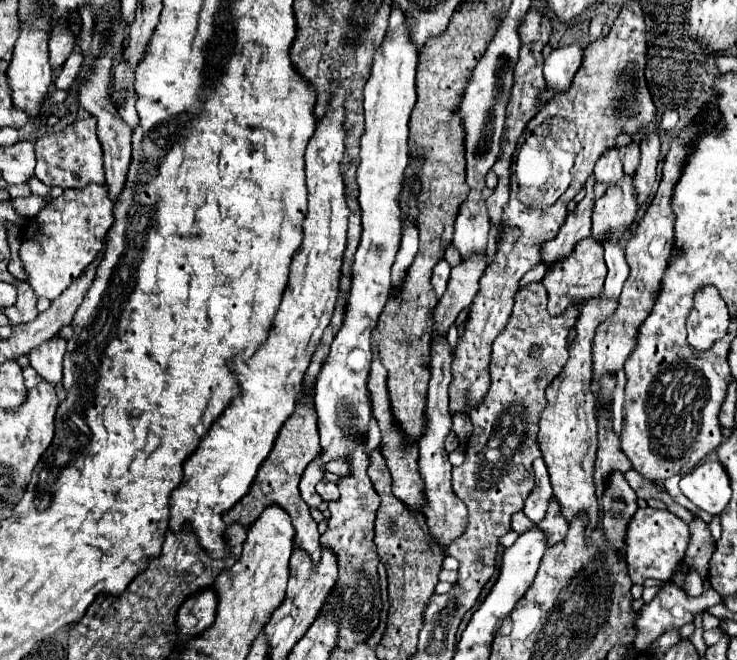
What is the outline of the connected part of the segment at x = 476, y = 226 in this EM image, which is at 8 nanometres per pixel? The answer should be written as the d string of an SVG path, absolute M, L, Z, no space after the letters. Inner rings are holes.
M470 191L466 201L458 209L452 245L460 251L462 257L482 253L486 249L488 229L490 229L490 219L484 197L480 191Z

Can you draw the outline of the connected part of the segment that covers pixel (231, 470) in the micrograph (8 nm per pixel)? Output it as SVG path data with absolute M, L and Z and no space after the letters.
M334 89L330 103L326 107L326 113L316 125L316 131L308 143L306 149L306 187L308 187L308 211L304 217L304 239L292 257L290 265L290 279L282 295L282 303L278 307L278 313L272 321L272 329L268 333L268 339L260 345L260 349L246 361L230 361L230 369L238 381L240 395L234 397L224 409L224 413L212 423L210 431L202 437L202 443L198 449L186 459L182 465L184 477L180 485L170 495L170 521L168 529L178 531L184 527L184 523L190 525L190 529L198 535L200 547L212 557L212 559L226 559L230 557L230 551L224 541L226 525L222 521L222 513L232 509L250 489L258 467L268 457L278 431L286 423L286 419L294 413L298 395L302 391L304 373L310 365L310 359L322 339L324 329L330 325L332 313L336 309L338 293L340 293L340 277L342 277L342 257L346 249L346 227L348 227L348 205L344 199L344 179L340 171L342 155L344 155L344 93L342 89Z

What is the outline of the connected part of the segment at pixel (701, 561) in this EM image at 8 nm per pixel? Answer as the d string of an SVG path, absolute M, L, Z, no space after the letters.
M694 519L690 525L690 543L686 549L684 563L686 567L694 567L700 575L708 575L708 561L712 555L712 541L710 541L710 529L702 519Z

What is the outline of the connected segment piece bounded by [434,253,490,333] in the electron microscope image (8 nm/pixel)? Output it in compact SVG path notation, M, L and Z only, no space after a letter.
M482 253L482 257L462 259L462 263L452 269L448 289L434 309L434 331L436 333L448 331L448 327L454 323L458 313L464 307L470 307L478 291L478 281L488 265L490 265L490 259L486 257L486 253Z

